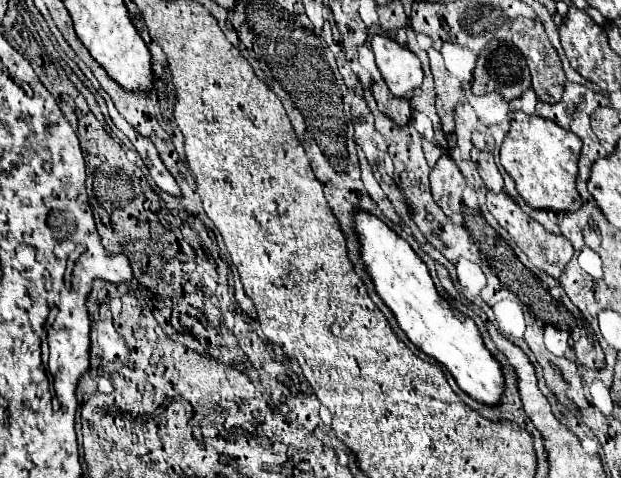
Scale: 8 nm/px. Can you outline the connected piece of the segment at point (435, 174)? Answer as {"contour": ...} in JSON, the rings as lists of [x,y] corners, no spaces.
{"contour":[[[443,154],[435,168],[431,170],[431,192],[435,202],[441,206],[441,210],[447,216],[453,216],[455,212],[461,212],[461,194],[465,188],[465,178],[457,164]]]}

